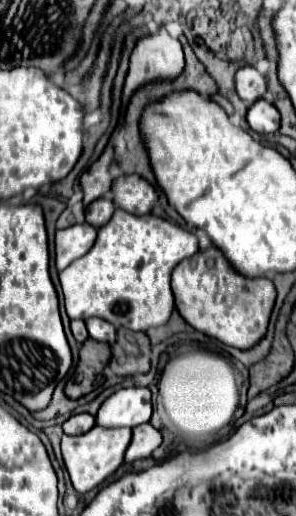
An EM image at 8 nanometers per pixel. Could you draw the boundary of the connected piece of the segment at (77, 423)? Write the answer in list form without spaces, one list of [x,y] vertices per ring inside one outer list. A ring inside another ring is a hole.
[[[80,413],[80,415],[72,415],[72,417],[62,425],[62,431],[64,431],[66,435],[82,435],[82,433],[90,431],[94,425],[96,425],[96,421],[94,421],[92,415]]]

